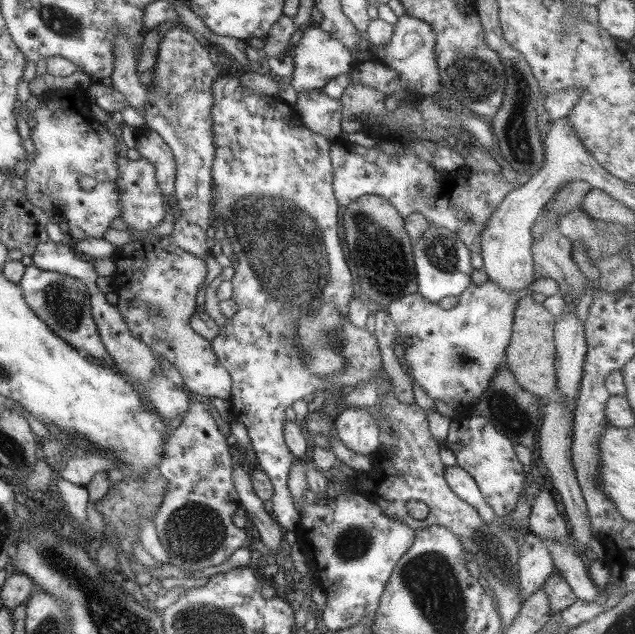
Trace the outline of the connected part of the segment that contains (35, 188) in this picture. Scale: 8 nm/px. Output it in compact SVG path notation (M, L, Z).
M44 100L40 102L40 108L36 109L34 112L31 112L30 115L36 121L36 126L34 129L31 129L31 138L34 142L34 146L36 151L34 152L34 156L36 158L28 163L28 174L24 176L24 182L26 182L26 196L28 196L28 200L34 204L34 206L41 208L42 210L48 212L48 214L56 214L68 223L68 230L70 236L75 238L76 240L84 240L89 238L104 238L104 232L108 230L111 226L112 220L114 218L118 218L120 213L122 213L122 202L120 202L120 188L118 188L118 166L116 166L116 155L124 154L125 145L120 142L120 140L112 133L110 133L106 126L103 123L100 123L90 112L90 108L88 106L76 106L76 104L72 104L72 102L51 102L48 100Z

